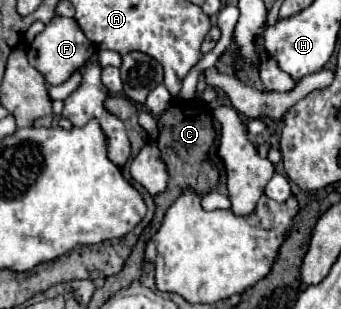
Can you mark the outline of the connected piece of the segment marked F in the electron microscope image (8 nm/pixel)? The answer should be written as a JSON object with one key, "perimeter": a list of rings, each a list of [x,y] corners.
{"perimeter":[[[56,16],[56,18],[44,28],[44,32],[40,32],[40,34],[32,40],[26,56],[28,56],[28,62],[44,76],[46,84],[54,86],[54,84],[66,82],[76,70],[80,70],[80,68],[84,66],[84,62],[92,56],[94,50],[96,50],[94,44],[84,36],[84,32],[80,30],[80,26],[78,26],[78,22],[76,22],[74,18]]]}

